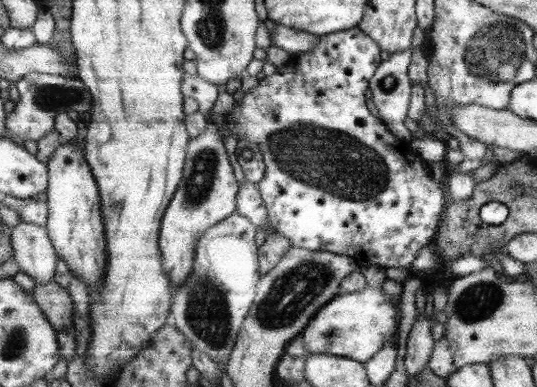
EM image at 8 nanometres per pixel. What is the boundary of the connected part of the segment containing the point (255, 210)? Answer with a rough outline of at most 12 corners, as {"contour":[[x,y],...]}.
{"contour":[[246,181],[237,194],[238,214],[267,228],[268,210],[257,185]]}

